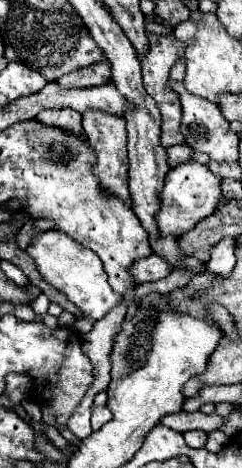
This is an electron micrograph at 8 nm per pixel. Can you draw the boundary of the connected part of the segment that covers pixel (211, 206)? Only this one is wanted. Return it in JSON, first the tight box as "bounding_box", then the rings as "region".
{"bounding_box":[154,161,222,237],"region":[[[186,161],[182,165],[170,169],[170,175],[166,175],[164,189],[160,193],[160,209],[154,215],[160,235],[180,237],[182,233],[190,231],[200,219],[214,213],[220,195],[222,195],[220,179],[216,175],[212,175],[212,171],[208,171],[206,165]]]}

